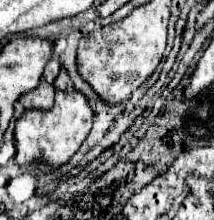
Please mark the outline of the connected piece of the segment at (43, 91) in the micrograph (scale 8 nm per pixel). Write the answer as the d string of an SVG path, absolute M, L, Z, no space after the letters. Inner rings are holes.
M44 79L36 89L24 93L18 99L18 105L22 105L22 109L50 109L52 103L54 103L54 85L46 83Z

